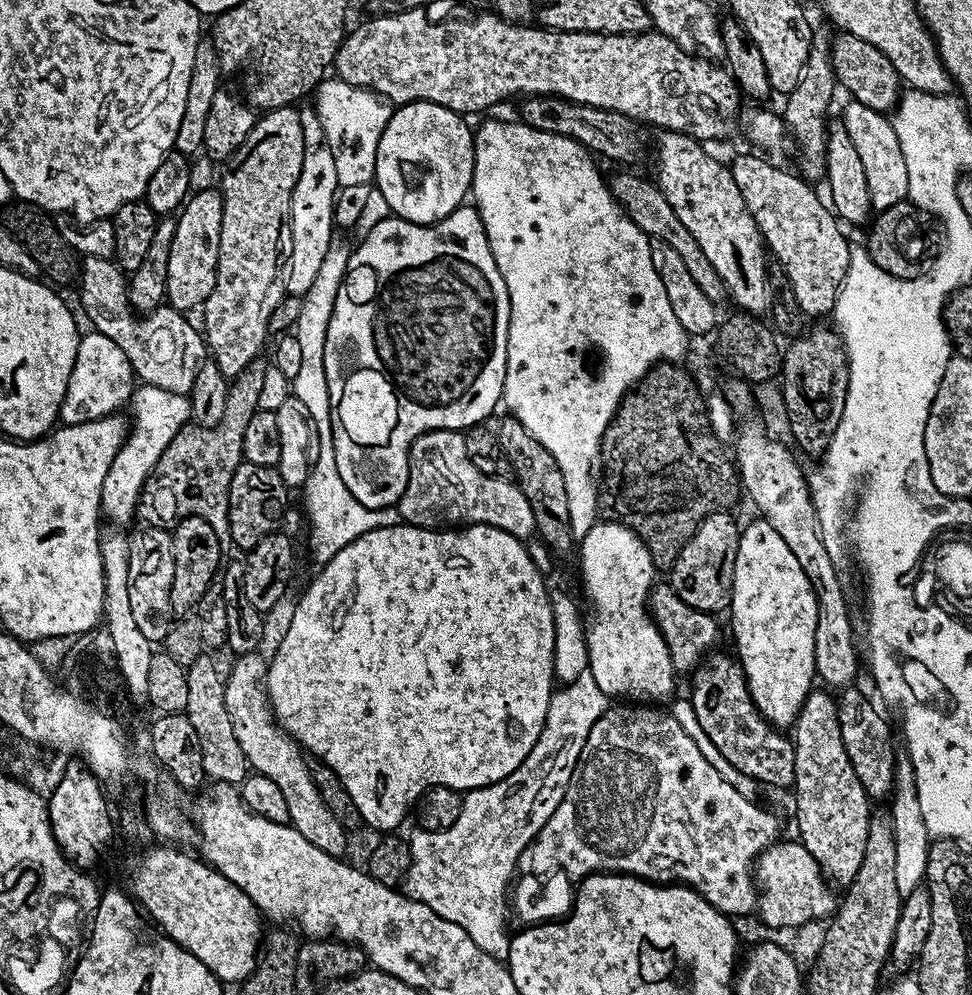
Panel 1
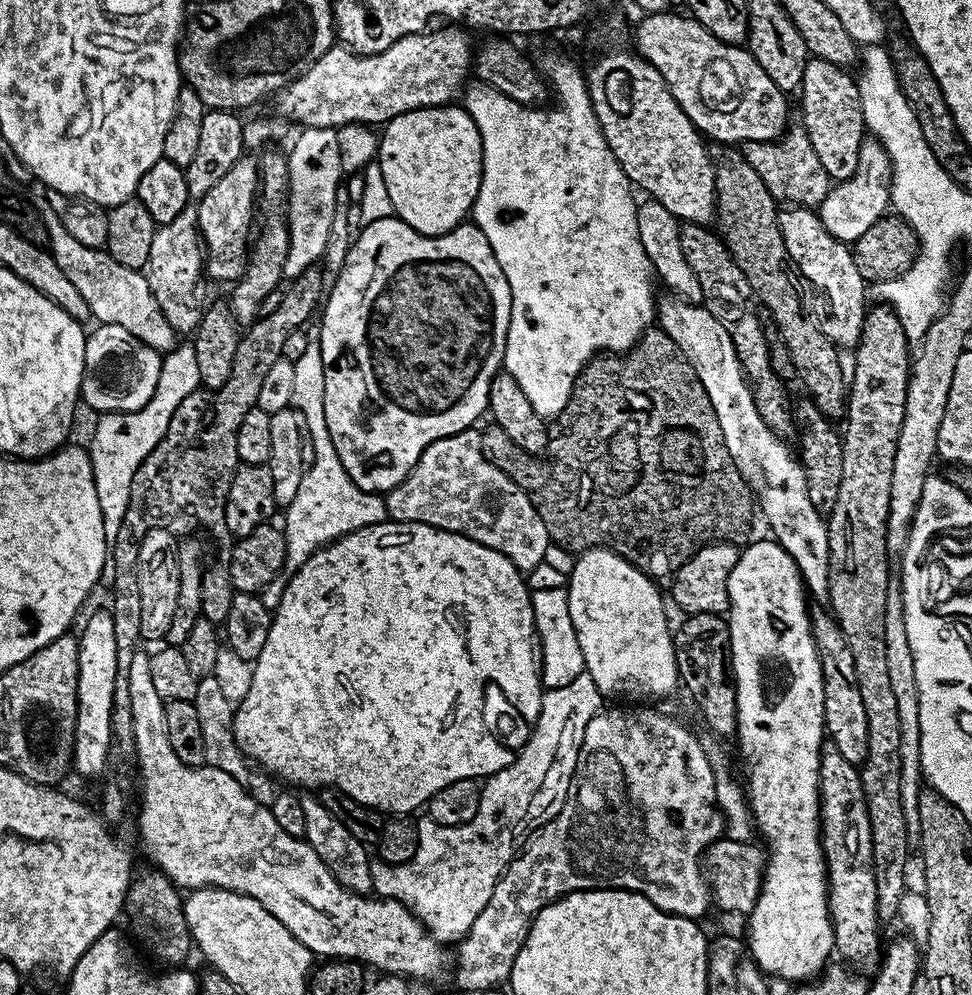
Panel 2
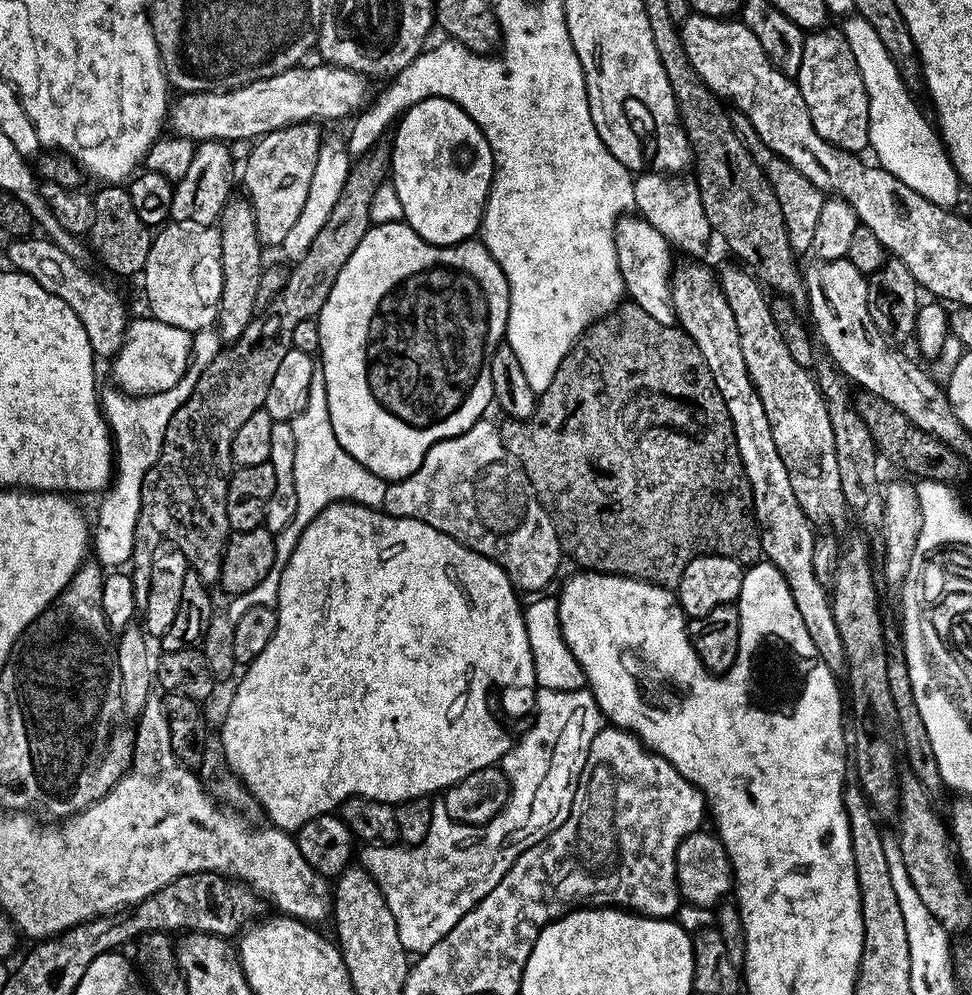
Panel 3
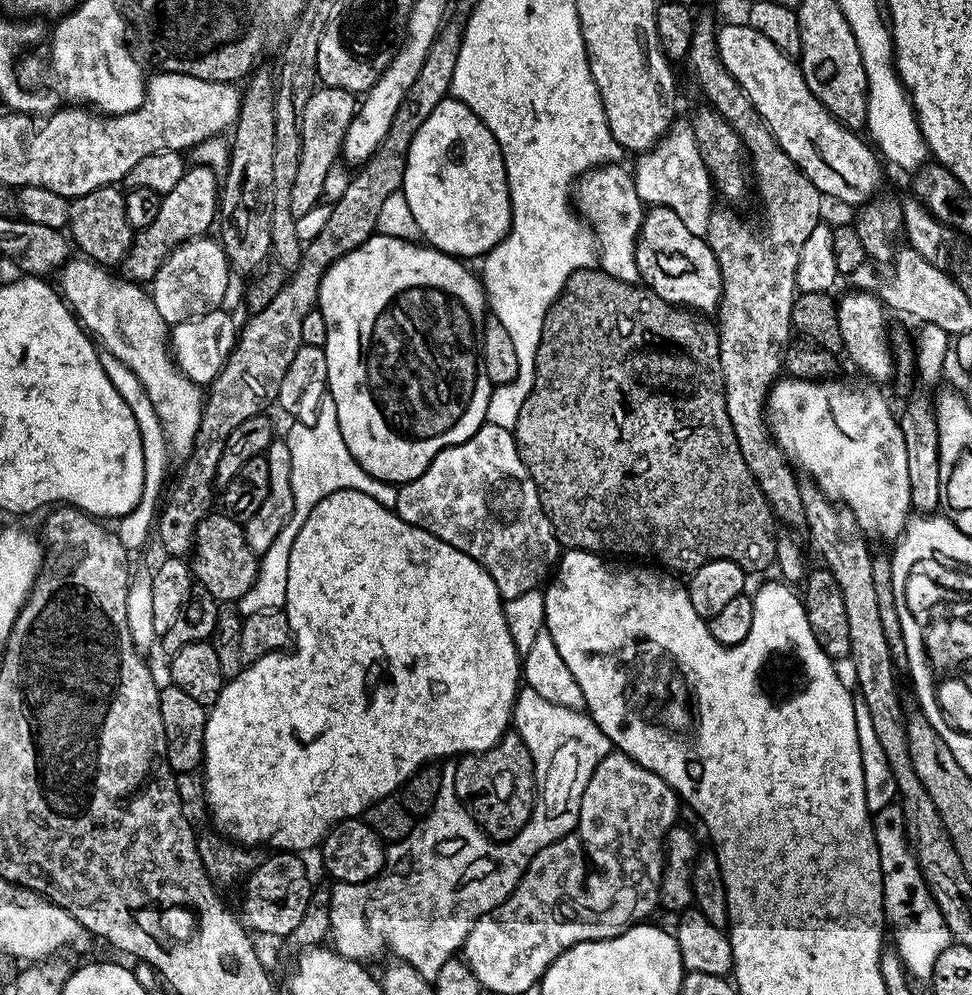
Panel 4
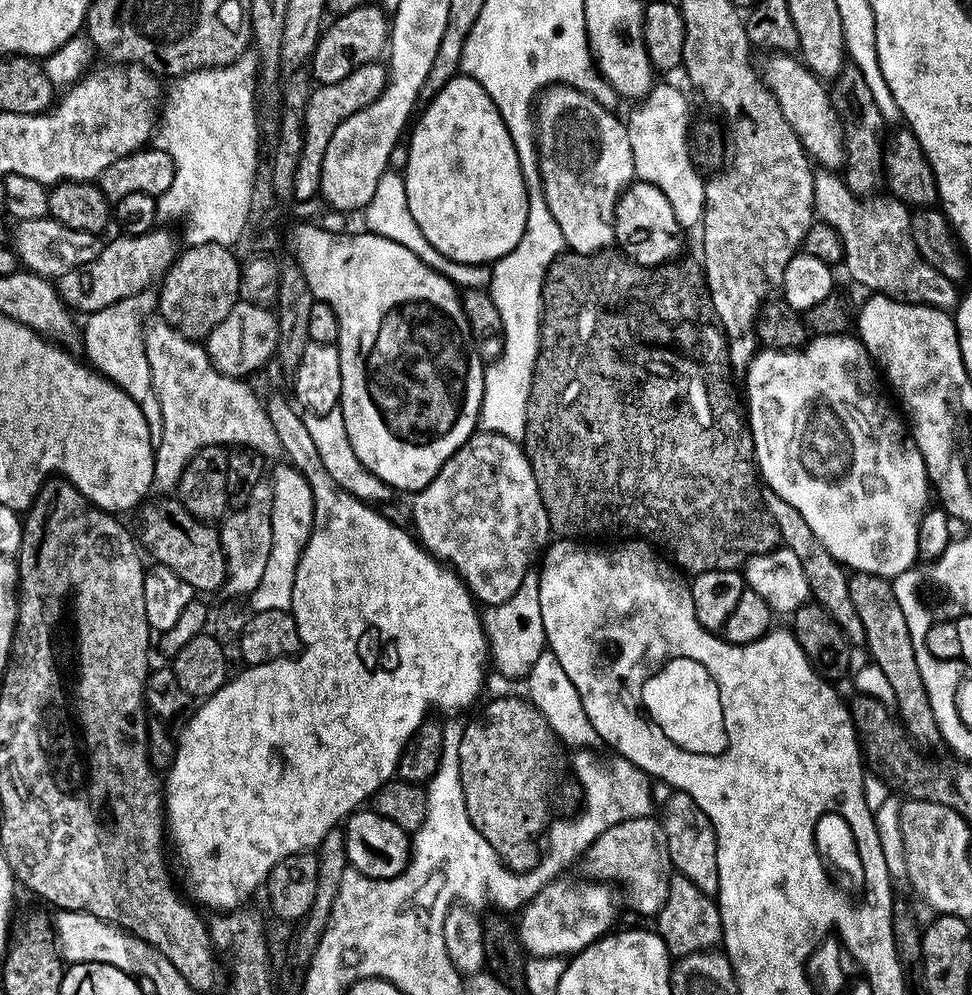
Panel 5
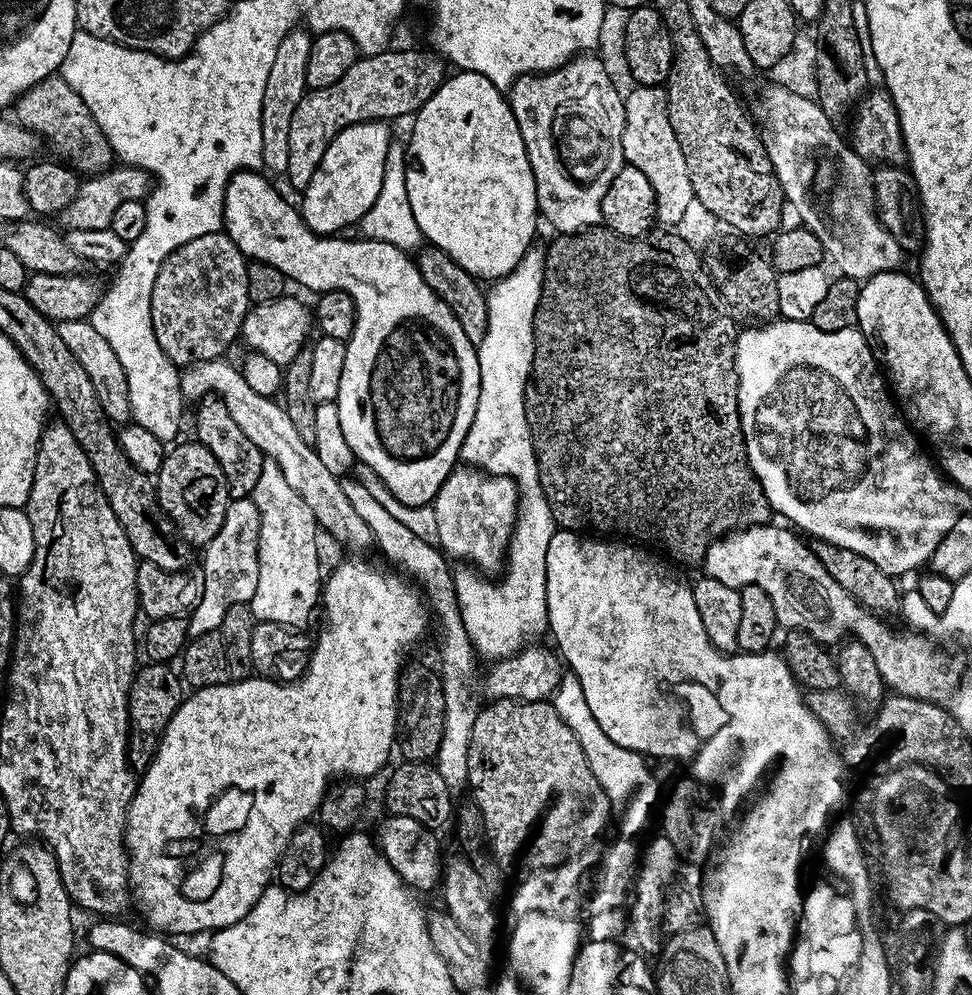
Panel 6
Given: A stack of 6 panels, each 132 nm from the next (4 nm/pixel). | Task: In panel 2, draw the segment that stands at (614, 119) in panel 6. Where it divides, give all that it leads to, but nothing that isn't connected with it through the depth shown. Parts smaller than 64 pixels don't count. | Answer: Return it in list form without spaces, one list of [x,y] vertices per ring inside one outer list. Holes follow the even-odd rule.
[[[661,295],[656,302],[658,326],[676,343],[678,350],[686,354],[686,362],[694,366],[694,374],[698,382],[702,382],[710,398],[710,406],[714,406],[714,414],[718,414],[718,426],[722,426],[730,458],[738,466],[742,478],[748,481],[759,515],[760,512],[764,515],[769,530],[773,532],[769,533],[776,543],[783,546],[786,554],[794,558],[805,589],[811,595],[813,592],[820,602],[827,601],[828,526],[825,517],[814,510],[810,502],[804,467],[793,453],[792,456],[788,453],[787,446],[780,441],[783,439],[773,432],[756,408],[752,386],[744,375],[744,368],[734,350],[734,342],[730,342],[730,334],[726,334],[722,322],[718,322],[718,318],[714,318],[714,314],[710,314],[703,303],[691,304],[681,296],[667,295]]]

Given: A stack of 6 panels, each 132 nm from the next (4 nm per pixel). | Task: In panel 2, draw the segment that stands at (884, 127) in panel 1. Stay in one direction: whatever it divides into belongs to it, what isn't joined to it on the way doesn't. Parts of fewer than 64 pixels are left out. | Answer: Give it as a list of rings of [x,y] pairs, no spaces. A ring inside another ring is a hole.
[[[865,138],[858,150],[858,167],[848,180],[833,183],[826,198],[820,203],[818,215],[822,226],[830,230],[834,238],[851,246],[876,220],[883,218],[889,211],[888,192],[892,183],[892,163],[884,145],[875,138]]]

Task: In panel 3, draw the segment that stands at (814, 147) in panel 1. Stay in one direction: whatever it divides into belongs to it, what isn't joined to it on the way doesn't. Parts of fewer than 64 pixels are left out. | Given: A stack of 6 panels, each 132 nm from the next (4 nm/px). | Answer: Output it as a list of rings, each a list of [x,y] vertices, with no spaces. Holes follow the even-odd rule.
[[[733,115],[732,125],[736,133],[744,139],[748,152],[760,163],[765,176],[772,184],[774,194],[782,206],[782,218],[788,227],[788,237],[792,243],[792,251],[797,254],[807,253],[814,242],[814,229],[818,227],[818,214],[824,205],[825,193],[814,187],[810,182],[810,178],[806,178],[798,170],[794,170],[794,166],[790,166],[790,162],[786,162],[778,153],[770,150],[770,146],[762,143],[754,130],[754,126],[750,126],[750,122],[744,116]]]

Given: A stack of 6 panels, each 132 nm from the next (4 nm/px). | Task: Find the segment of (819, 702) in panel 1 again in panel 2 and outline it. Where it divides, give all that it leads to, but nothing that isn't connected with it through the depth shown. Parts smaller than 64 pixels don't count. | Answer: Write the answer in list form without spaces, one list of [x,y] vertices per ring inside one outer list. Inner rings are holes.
[[[831,746],[825,747],[820,754],[820,838],[824,841],[824,859],[828,861],[828,912],[832,915],[832,928],[836,931],[835,951],[849,956],[857,964],[857,969],[875,969],[882,960],[882,921],[878,914],[878,888],[874,886],[870,814],[859,767],[846,762],[846,758],[842,758],[842,754],[838,754],[838,750]]]

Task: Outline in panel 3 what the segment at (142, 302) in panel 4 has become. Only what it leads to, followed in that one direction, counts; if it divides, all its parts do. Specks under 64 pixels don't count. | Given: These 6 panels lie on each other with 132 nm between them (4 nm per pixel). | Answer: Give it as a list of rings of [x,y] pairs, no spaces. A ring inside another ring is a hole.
[[[16,238],[11,241],[8,248],[7,263],[13,269],[24,272],[30,278],[34,278],[46,290],[50,290],[82,322],[86,330],[86,338],[90,338],[90,346],[97,357],[111,358],[120,348],[120,341],[124,339],[124,329],[130,323],[130,315],[124,309],[120,296],[112,288],[107,288],[96,276],[91,276],[83,267],[81,261],[74,259],[66,250],[62,250],[47,238]]]

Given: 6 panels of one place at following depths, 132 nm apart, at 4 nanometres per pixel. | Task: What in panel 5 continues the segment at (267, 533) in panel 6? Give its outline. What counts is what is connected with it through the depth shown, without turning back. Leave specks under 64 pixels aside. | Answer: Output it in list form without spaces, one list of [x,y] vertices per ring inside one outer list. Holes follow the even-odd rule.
[[[281,462],[273,472],[271,469],[270,479],[274,494],[270,559],[266,562],[266,571],[262,573],[262,582],[258,582],[258,586],[252,591],[252,612],[291,609],[298,558],[312,533],[312,487],[303,472]]]

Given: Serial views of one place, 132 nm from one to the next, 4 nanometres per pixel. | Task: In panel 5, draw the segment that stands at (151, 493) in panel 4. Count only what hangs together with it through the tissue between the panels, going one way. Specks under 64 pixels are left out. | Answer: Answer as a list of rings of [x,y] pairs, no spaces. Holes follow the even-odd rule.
[[[155,291],[139,292],[137,296],[131,296],[122,302],[111,304],[97,312],[87,313],[85,320],[88,321],[82,324],[82,349],[84,348],[85,354],[83,353],[83,355],[86,357],[87,363],[95,368],[105,380],[111,380],[126,394],[130,394],[130,398],[134,398],[134,402],[142,410],[142,418],[146,418],[146,426],[150,426],[150,442],[154,446],[162,442],[162,410],[158,406],[158,398],[152,389],[152,371],[144,350],[142,325],[145,323],[144,312],[155,313],[157,308],[158,296]]]

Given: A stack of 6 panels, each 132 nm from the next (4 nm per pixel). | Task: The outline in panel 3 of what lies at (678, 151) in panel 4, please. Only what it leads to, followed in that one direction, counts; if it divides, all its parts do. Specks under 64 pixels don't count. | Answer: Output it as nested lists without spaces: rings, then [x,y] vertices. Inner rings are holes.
[[[645,172],[634,183],[635,211],[643,216],[658,234],[667,238],[673,249],[681,248],[689,252],[689,257],[700,258],[708,248],[708,239],[713,239],[714,233],[706,218],[706,210],[702,206],[702,194],[699,183],[684,174],[661,174]]]

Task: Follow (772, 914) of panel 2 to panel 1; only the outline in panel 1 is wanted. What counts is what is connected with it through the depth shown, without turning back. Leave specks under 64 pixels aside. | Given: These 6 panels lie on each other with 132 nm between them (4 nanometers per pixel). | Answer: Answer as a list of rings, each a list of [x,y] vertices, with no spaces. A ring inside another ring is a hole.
[[[762,518],[753,524],[744,524],[738,542],[737,561],[734,562],[732,602],[732,636],[736,639],[735,655],[744,667],[744,677],[750,690],[754,706],[769,724],[784,730],[795,725],[796,715],[802,710],[808,693],[813,691],[812,680],[817,679],[814,662],[814,630],[818,626],[818,602],[810,586],[810,578],[798,566],[798,558],[790,551],[790,546],[782,542],[778,530]]]

